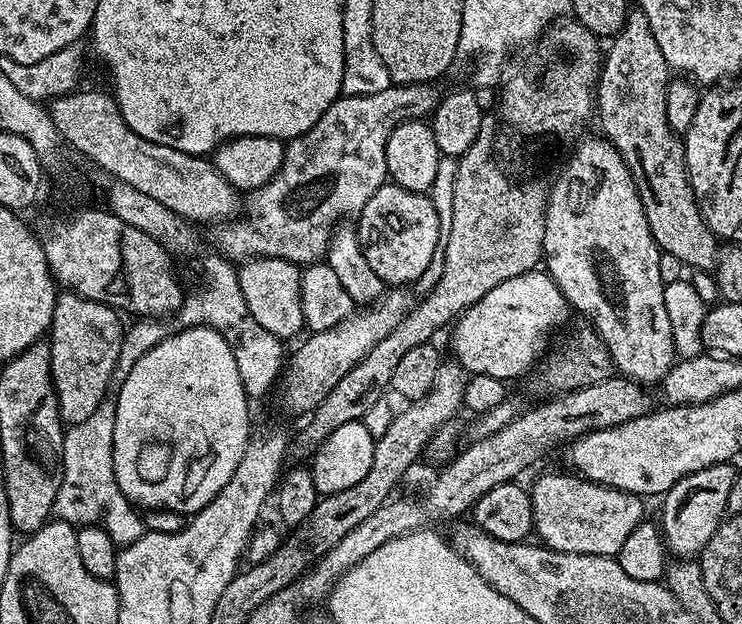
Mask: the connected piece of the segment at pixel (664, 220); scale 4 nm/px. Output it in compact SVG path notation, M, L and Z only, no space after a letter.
M629 22L611 37L608 57L603 57L600 66L600 78L596 81L594 93L594 112L600 115L600 128L603 139L618 150L622 162L630 170L634 178L634 186L640 195L640 201L646 214L646 222L650 226L650 234L661 252L674 254L681 265L701 268L711 273L718 259L718 237L706 226L700 213L698 202L694 198L694 190L690 186L686 154L683 139L674 130L670 130L670 122L666 122L666 90L670 79L670 67L662 51L659 50L654 34L647 22Z

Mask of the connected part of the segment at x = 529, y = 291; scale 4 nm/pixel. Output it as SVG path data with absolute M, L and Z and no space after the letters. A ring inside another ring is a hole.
M547 271L518 274L518 278L502 282L502 286L494 286L486 298L478 298L474 306L460 313L451 329L455 357L471 375L490 374L490 378L513 382L539 359L546 333L569 310L568 300Z

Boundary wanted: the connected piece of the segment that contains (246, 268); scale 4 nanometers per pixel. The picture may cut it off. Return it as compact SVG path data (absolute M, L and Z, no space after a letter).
M254 256L251 260L243 261L238 271L243 297L246 298L246 305L249 306L251 314L254 314L255 321L276 337L299 337L300 330L305 327L300 297L301 269L282 258Z

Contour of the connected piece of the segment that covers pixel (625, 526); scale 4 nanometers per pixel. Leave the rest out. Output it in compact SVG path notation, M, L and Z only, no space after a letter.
M544 476L536 485L531 485L532 526L535 535L540 535L539 543L555 552L616 558L622 550L622 542L626 542L626 538L630 538L632 531L645 519L645 501L632 492L623 492L617 488L608 488L605 484L593 484L591 480L572 476Z

